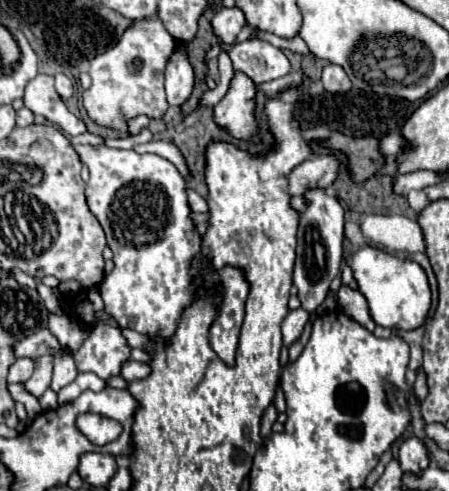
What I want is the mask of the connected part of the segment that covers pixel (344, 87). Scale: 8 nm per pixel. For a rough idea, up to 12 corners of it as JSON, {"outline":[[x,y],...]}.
{"outline":[[325,65],[321,83],[329,93],[345,93],[351,81],[337,65]]}

